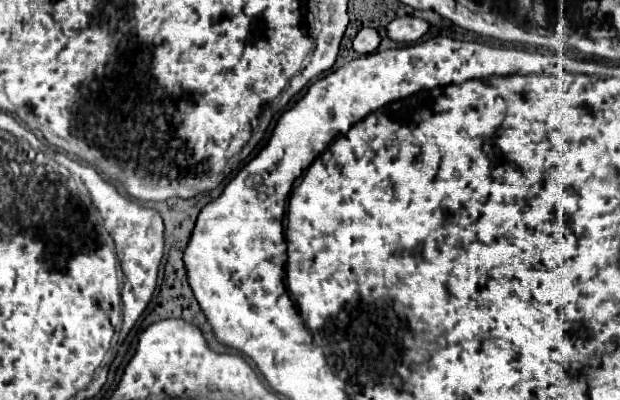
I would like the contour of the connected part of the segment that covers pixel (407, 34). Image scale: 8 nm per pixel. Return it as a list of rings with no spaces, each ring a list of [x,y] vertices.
[[[404,16],[404,18],[396,18],[388,24],[386,34],[390,40],[394,42],[414,42],[418,40],[424,32],[428,30],[428,22],[420,20],[420,18],[412,18],[412,16]]]

